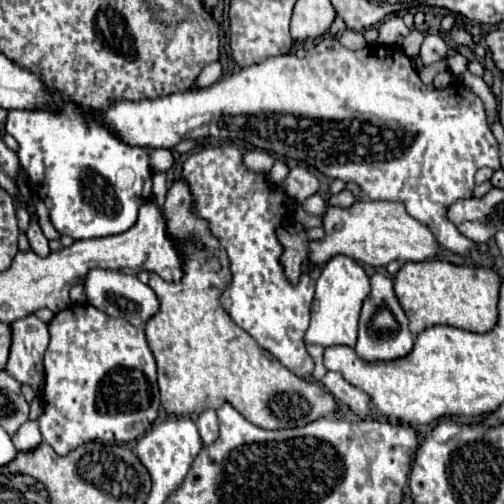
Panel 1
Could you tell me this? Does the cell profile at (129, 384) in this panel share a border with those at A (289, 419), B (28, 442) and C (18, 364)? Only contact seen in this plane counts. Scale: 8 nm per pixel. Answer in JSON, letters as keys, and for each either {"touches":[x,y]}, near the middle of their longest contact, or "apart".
{"A":{"touches":[155,364]},"B":{"touches":[39,430]},"C":{"touches":[43,359]}}

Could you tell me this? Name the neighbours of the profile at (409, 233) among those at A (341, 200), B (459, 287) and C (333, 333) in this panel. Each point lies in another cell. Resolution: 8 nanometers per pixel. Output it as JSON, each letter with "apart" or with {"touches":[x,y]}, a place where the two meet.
{"A":{"touches":[340,207]},"B":{"touches":[436,258]},"C":{"touches":[348,257]}}

